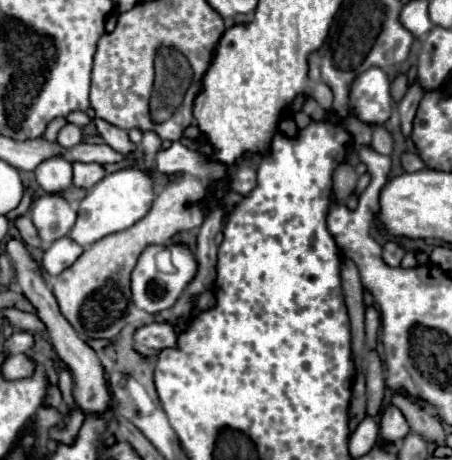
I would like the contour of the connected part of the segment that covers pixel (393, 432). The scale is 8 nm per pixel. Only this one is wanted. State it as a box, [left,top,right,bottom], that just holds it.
[380,405,410,443]

